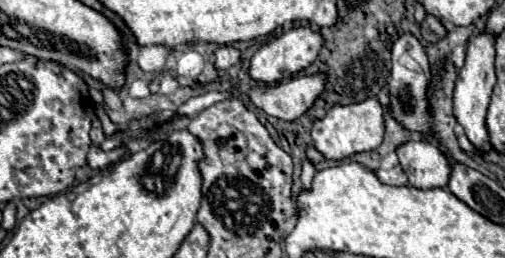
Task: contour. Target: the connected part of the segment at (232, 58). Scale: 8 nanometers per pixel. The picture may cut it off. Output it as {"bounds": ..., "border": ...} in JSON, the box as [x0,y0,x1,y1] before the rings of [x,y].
{"bounds":[215,45,239,69],"border":[[[223,45],[215,51],[215,69],[229,69],[239,61],[239,51],[231,45]]]}

